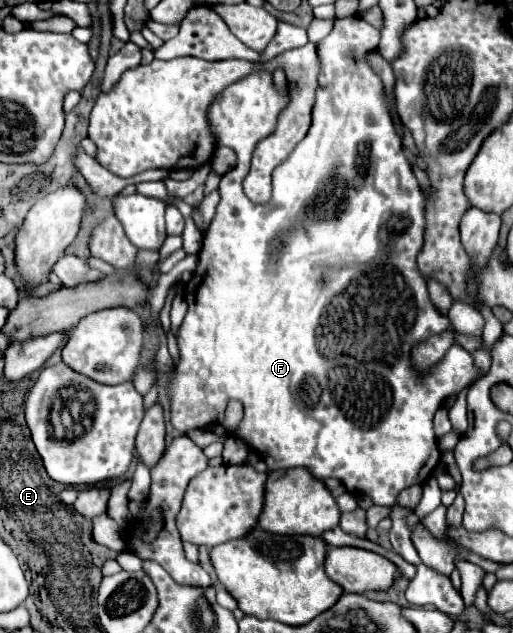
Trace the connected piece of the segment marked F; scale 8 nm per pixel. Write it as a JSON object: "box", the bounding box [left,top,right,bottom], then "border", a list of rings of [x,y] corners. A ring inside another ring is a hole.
{"box":[168,16,480,616],"border":[[[350,16],[337,19],[332,32],[322,42],[318,42],[322,72],[318,76],[316,104],[314,104],[314,110],[312,110],[312,126],[310,126],[308,134],[304,136],[304,140],[298,144],[298,150],[292,152],[292,158],[288,158],[284,164],[280,164],[274,169],[272,173],[272,197],[270,202],[266,202],[266,204],[260,204],[260,206],[252,204],[244,194],[242,182],[250,169],[254,144],[258,140],[266,138],[272,132],[278,112],[288,104],[288,94],[280,94],[280,92],[274,90],[270,74],[258,72],[256,76],[246,76],[246,80],[234,82],[230,88],[226,88],[226,92],[222,92],[222,96],[218,96],[218,100],[214,102],[214,108],[210,108],[210,124],[214,128],[214,136],[218,138],[218,146],[234,148],[234,152],[238,154],[238,164],[228,174],[224,174],[222,180],[220,180],[220,204],[218,204],[216,216],[212,218],[210,230],[204,238],[200,258],[198,258],[198,268],[196,268],[194,276],[186,282],[184,298],[188,302],[188,312],[186,312],[184,322],[178,328],[178,336],[176,336],[178,350],[180,350],[180,360],[174,362],[174,368],[172,368],[170,380],[168,380],[170,422],[178,432],[186,434],[192,428],[222,424],[226,404],[230,400],[242,402],[244,420],[240,422],[236,434],[240,438],[246,438],[250,442],[250,446],[256,448],[262,454],[262,458],[264,458],[264,462],[268,464],[270,470],[276,470],[276,468],[308,468],[312,472],[312,476],[318,478],[318,480],[336,478],[346,486],[348,492],[352,492],[356,496],[366,494],[374,504],[390,508],[392,530],[388,534],[388,540],[390,540],[394,552],[398,552],[404,560],[408,560],[410,564],[416,566],[416,576],[410,580],[408,590],[406,590],[408,602],[412,602],[416,606],[432,604],[448,616],[460,616],[464,612],[464,602],[462,602],[460,592],[452,586],[448,576],[432,570],[430,566],[426,566],[420,560],[420,556],[418,556],[418,552],[412,544],[412,538],[410,538],[410,526],[406,522],[406,518],[412,514],[412,510],[404,508],[404,506],[398,506],[396,498],[404,488],[408,488],[412,484],[424,484],[426,476],[430,476],[434,466],[437,466],[440,462],[441,452],[436,438],[434,438],[433,418],[448,396],[458,394],[464,386],[468,386],[478,376],[478,372],[474,368],[474,362],[472,362],[472,356],[468,352],[478,348],[480,342],[456,334],[458,344],[454,344],[448,350],[448,354],[438,364],[434,364],[432,370],[424,376],[410,364],[412,362],[410,356],[412,356],[414,346],[426,342],[434,334],[440,334],[444,330],[452,330],[452,324],[446,316],[438,314],[438,310],[432,306],[432,302],[428,298],[428,290],[426,290],[426,280],[422,278],[422,274],[416,268],[416,254],[422,246],[422,232],[424,232],[424,216],[422,216],[424,196],[420,192],[420,184],[418,184],[416,176],[412,174],[412,168],[410,168],[408,160],[404,158],[404,154],[400,150],[400,138],[398,138],[398,134],[392,126],[392,120],[390,120],[390,114],[388,114],[388,108],[386,108],[386,100],[384,100],[384,84],[368,62],[368,54],[377,48],[379,41],[380,31],[378,29],[364,19],[358,18],[358,16]],[[340,180],[342,180],[342,196],[340,199],[344,202],[344,206],[340,210],[336,210],[334,216],[320,218],[318,214],[314,214],[318,198],[322,198],[322,196],[330,198],[336,190],[340,190],[340,188],[334,188],[340,187]]]}

